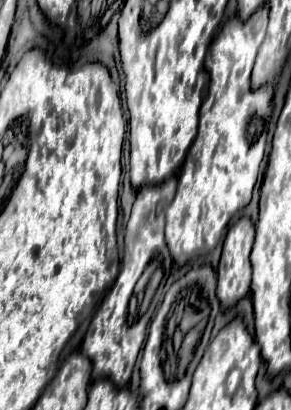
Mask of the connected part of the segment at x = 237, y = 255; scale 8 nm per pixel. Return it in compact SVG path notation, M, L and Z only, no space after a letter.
M249 217L235 221L223 241L223 255L217 267L217 297L221 307L235 305L241 297L249 293L251 283L251 263L249 253L255 239L255 225Z

